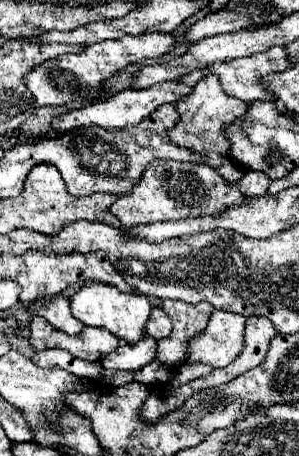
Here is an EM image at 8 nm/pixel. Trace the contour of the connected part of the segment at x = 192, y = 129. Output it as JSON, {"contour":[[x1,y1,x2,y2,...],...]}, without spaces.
{"contour":[[205,76,205,80,201,80,201,84,197,84,197,88,193,88,191,94,193,96,187,96,185,100,177,102,179,120,173,128,167,130,167,136,175,146,185,146,187,150,201,154,205,158,205,164,219,168,223,166,229,152,229,142,225,140,225,136,221,136,221,124,237,120,237,116,245,112,247,104,243,100,233,100,231,96,225,96,225,92,221,92,221,84,217,84,213,76]]}

